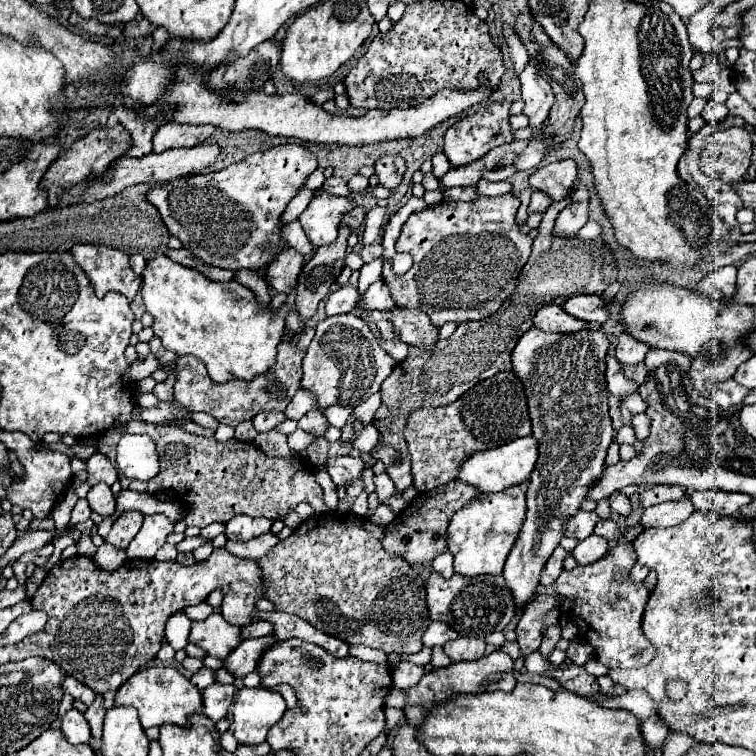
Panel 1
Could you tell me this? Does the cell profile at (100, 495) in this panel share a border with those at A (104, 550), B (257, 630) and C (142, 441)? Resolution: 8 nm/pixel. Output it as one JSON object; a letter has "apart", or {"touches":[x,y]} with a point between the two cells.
{"A":"apart","B":"apart","C":"apart"}

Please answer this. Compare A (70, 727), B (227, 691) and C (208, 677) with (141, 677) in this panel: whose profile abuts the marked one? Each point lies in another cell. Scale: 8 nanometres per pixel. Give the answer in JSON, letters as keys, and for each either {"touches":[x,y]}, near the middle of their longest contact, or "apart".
{"A":"apart","B":{"touches":[201,700]},"C":{"touches":[194,684]}}

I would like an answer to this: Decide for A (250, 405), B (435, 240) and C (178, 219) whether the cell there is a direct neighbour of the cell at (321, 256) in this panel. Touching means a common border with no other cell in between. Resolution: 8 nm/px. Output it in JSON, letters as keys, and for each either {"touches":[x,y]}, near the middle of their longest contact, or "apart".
{"A":"apart","B":"apart","C":"apart"}

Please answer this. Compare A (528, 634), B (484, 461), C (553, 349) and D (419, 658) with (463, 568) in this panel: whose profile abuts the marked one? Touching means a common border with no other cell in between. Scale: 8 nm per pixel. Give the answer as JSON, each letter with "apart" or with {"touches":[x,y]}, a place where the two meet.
{"A":"apart","B":{"touches":[500,490]},"C":{"touches":[518,532]},"D":"apart"}

